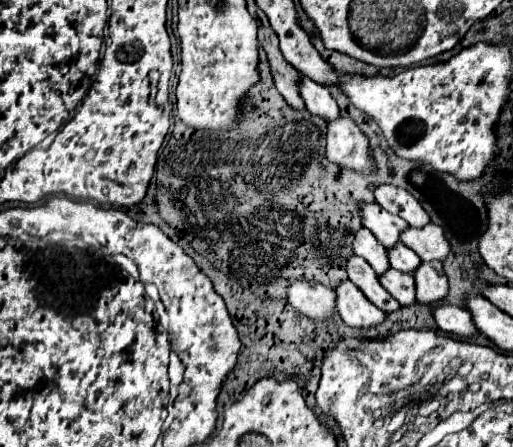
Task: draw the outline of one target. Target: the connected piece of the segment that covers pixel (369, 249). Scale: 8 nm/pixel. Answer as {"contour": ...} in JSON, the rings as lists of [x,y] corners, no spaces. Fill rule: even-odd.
{"contour":[[[361,228],[357,232],[355,242],[353,242],[353,252],[365,258],[377,274],[383,274],[391,268],[387,260],[387,248],[383,248],[383,244],[379,244],[379,240],[375,240],[375,236],[367,232],[367,228]]]}

